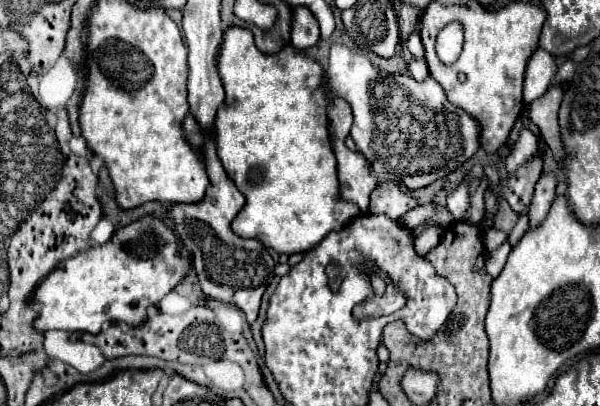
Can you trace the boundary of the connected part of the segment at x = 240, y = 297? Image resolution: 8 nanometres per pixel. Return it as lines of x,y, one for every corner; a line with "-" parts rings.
204,140
204,164
210,180
206,196
194,204
168,204
168,218
172,220
174,230
180,230
178,238
192,256
192,268
202,292
212,300
238,306
246,314
248,324
252,324
258,316
260,298
274,276
274,260
258,240
240,238
230,230
230,222
246,200
222,168
222,162
216,156
216,142
210,144

